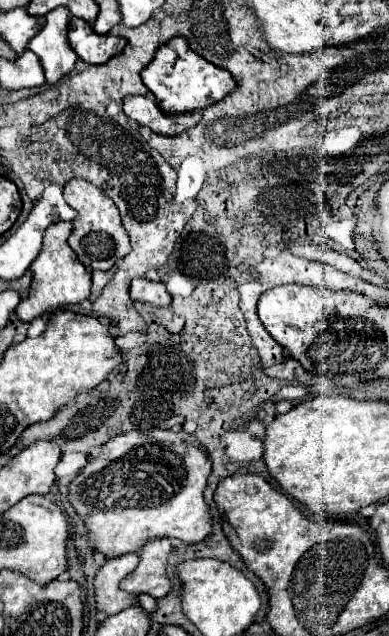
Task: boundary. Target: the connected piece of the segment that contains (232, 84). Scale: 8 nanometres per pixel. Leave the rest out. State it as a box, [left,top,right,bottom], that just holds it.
[141,38,237,114]

